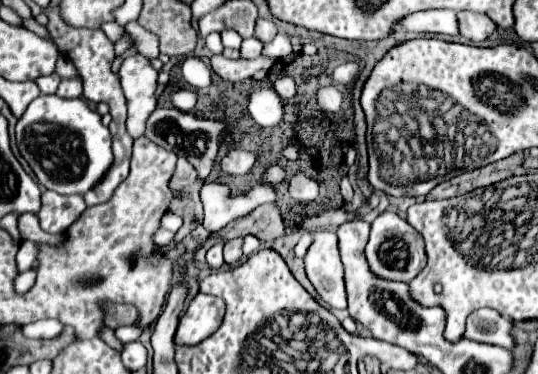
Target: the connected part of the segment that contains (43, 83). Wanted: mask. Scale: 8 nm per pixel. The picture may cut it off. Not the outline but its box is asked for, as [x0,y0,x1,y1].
[36,72,60,94]

